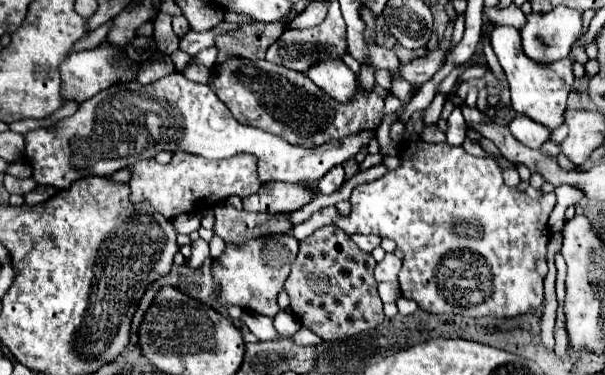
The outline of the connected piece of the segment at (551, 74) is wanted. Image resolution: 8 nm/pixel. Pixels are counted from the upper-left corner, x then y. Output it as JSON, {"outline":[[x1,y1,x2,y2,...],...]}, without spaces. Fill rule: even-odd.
{"outline":[[495,25,489,35,491,35,491,47,493,47,501,67,507,73,513,109,531,117,533,121,549,127,549,129,559,127,563,123,563,113,567,107,567,95,569,95,571,85,573,85,573,71,571,71,573,59,571,59,571,55,563,61,537,63,521,51,519,29,507,27,507,25]]}

